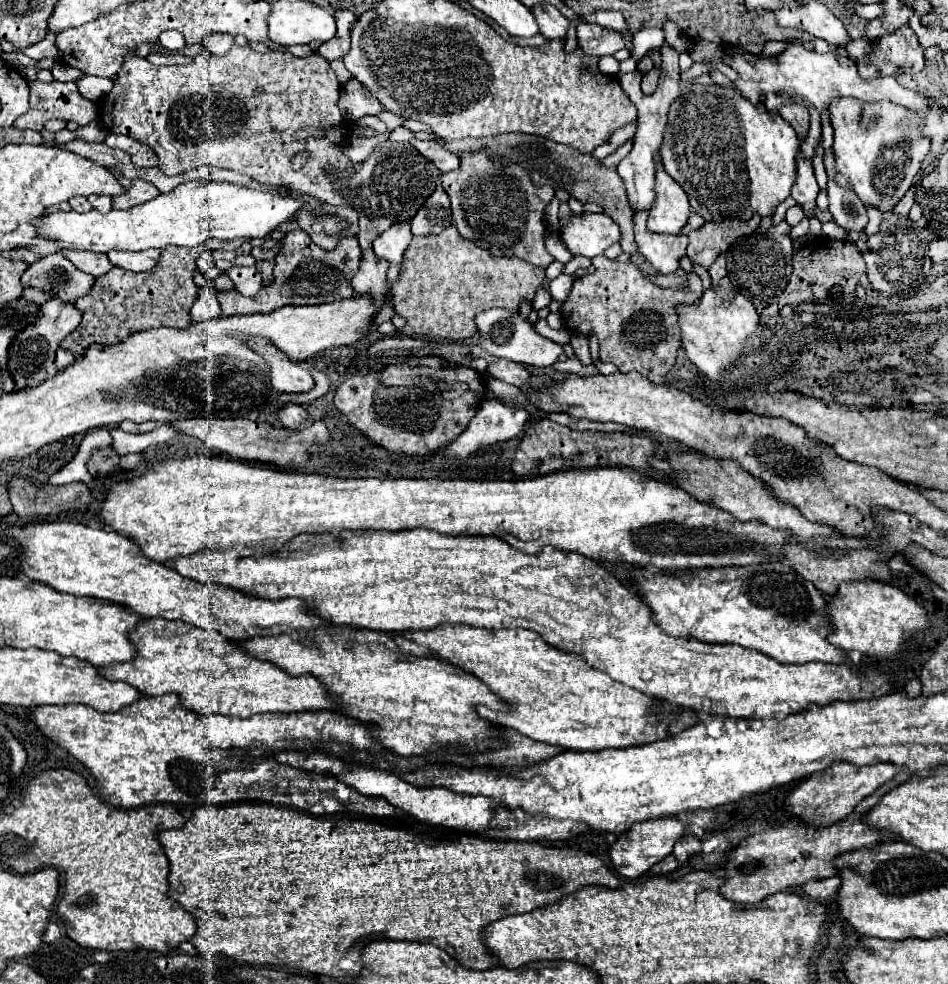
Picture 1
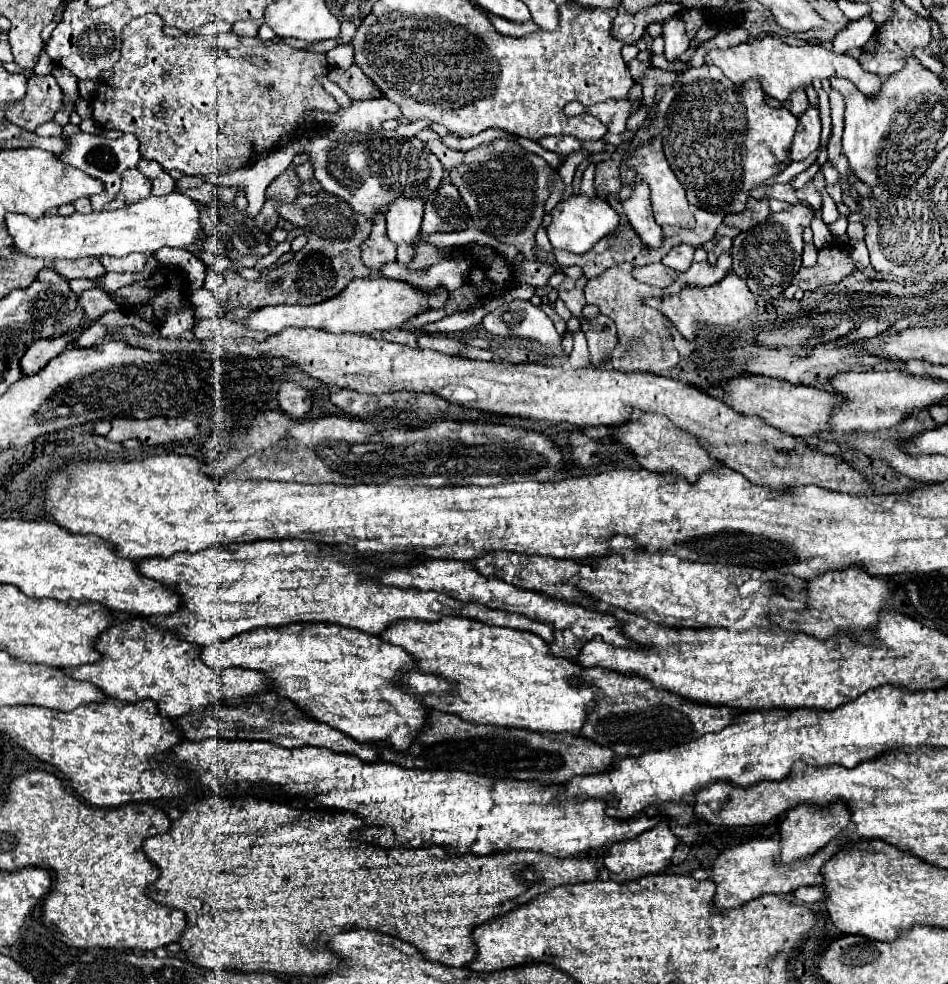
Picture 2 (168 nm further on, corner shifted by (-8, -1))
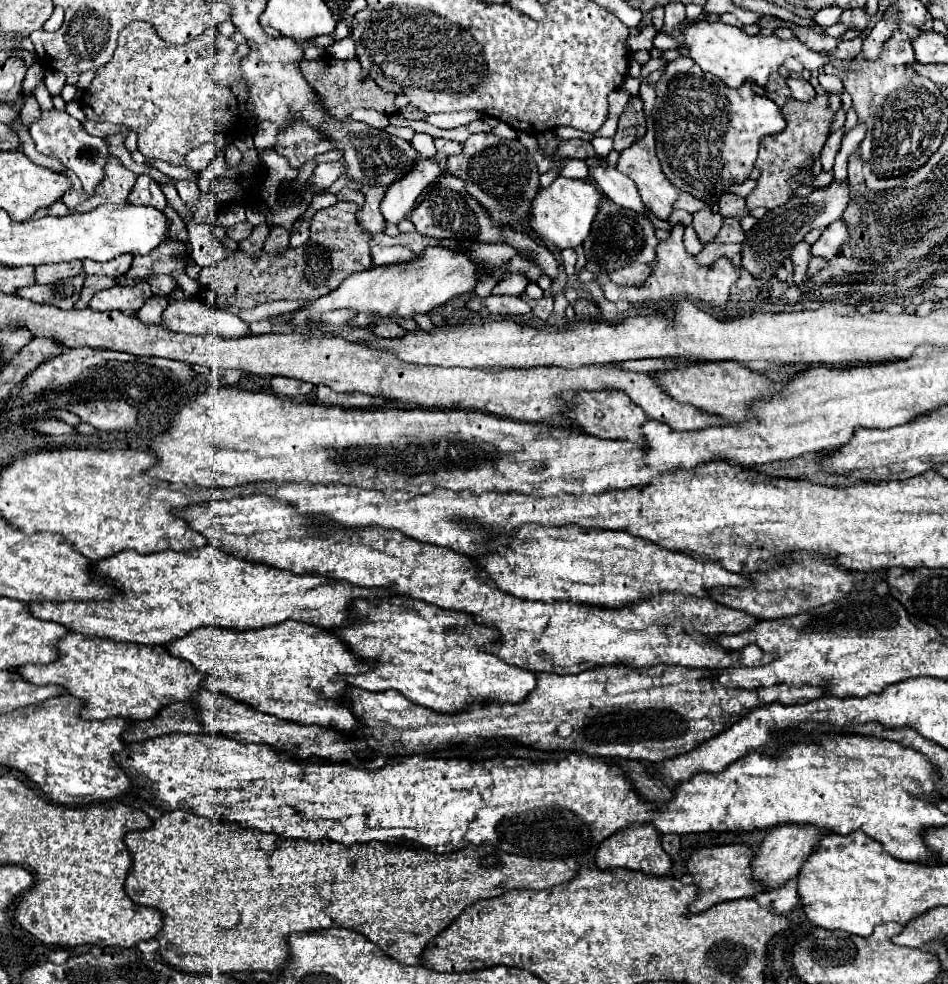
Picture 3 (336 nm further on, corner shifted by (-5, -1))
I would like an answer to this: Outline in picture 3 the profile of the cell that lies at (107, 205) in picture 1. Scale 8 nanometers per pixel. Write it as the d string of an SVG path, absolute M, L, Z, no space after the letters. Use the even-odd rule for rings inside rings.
M41 108L41 119L31 124L29 133L39 153L43 153L43 155L47 155L47 157L61 159L61 163L63 163L71 173L75 173L75 175L81 179L85 193L87 193L89 197L95 193L95 189L97 189L97 187L101 185L101 181L103 181L105 163L107 163L109 157L111 157L107 139L89 135L77 119L73 119L69 113L59 111L57 108L53 108L51 111Z

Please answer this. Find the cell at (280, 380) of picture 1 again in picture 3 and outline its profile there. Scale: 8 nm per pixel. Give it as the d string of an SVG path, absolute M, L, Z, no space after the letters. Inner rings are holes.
M187 299L169 305L163 311L163 321L175 333L187 335L207 335L217 333L225 339L239 339L253 335L249 325L239 319L235 313L219 311L201 299Z

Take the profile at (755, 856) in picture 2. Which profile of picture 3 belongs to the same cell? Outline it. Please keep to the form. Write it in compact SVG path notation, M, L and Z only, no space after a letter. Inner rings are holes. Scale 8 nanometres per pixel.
M721 845L711 849L699 849L697 853L693 853L687 861L687 869L693 875L693 883L699 887L699 897L689 905L689 911L701 913L723 901L755 897L757 893L763 893L763 885L753 877L751 861L753 849L747 845Z

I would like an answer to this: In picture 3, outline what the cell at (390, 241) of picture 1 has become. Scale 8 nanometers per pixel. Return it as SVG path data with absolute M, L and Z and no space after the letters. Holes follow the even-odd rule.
M423 159L419 161L411 177L403 177L403 181L391 185L391 189L387 189L381 201L381 213L385 221L399 225L399 221L409 219L419 195L437 175L441 175L441 169L435 159Z

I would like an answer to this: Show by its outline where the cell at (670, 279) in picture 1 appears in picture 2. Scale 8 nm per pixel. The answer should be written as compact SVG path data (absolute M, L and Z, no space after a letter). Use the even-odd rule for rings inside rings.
M650 263L650 265L644 265L644 267L634 267L634 273L632 277L640 283L646 283L646 285L652 285L652 287L668 287L670 283L676 281L678 273L672 271L670 267L662 265L662 263Z

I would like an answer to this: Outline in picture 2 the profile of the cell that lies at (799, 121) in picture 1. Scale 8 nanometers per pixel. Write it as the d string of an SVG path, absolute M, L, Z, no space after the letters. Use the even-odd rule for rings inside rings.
M798 89L798 91L790 93L790 97L784 103L778 103L778 105L784 105L792 115L800 117L808 109L808 97L806 97L806 93L802 89Z

